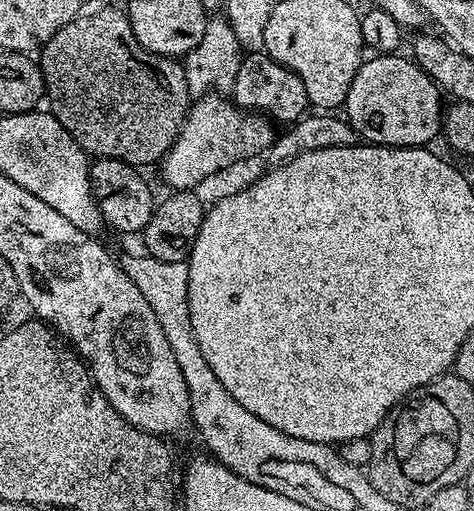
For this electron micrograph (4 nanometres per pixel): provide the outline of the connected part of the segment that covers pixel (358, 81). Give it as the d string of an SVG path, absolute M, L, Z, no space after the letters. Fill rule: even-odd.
M375 54L364 59L353 78L353 86L349 86L345 116L368 144L422 148L430 145L435 135L440 135L445 111L441 89L429 74L420 70L414 59L404 56Z

